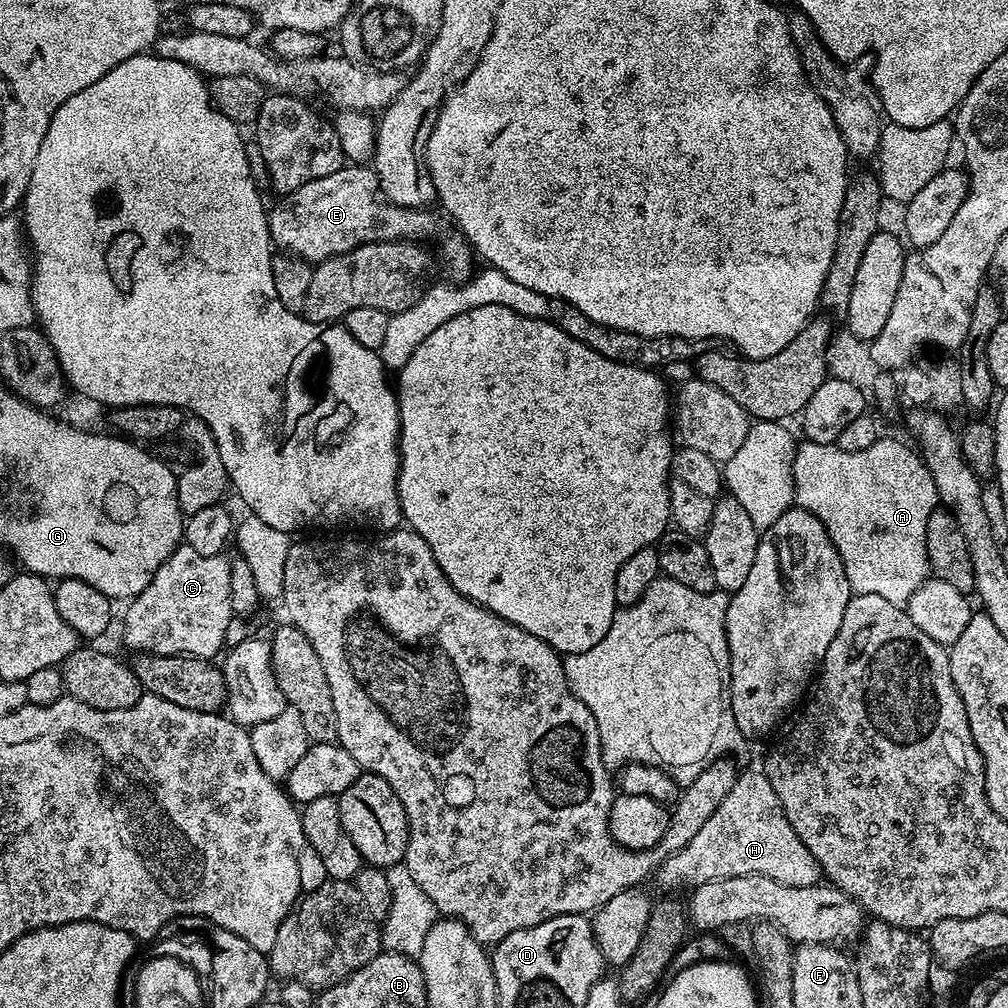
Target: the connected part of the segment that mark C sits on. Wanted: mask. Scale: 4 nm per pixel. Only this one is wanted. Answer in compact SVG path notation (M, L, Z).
M181 543L158 566L152 580L136 596L133 596L124 612L124 640L137 653L153 656L199 656L201 658L215 657L219 648L225 647L227 627L234 619L230 606L230 566L229 557L221 554L207 557L198 554L190 545Z

